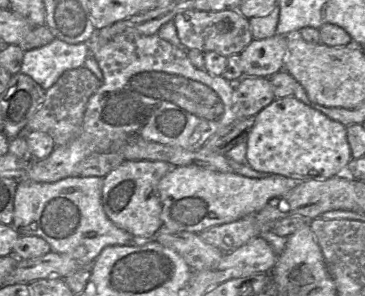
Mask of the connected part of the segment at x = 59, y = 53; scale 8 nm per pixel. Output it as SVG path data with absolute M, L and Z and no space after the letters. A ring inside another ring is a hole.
M54 38L45 46L25 51L19 73L29 76L46 91L65 71L83 66L89 55L88 43L67 44Z

